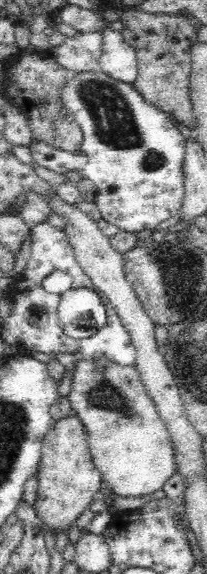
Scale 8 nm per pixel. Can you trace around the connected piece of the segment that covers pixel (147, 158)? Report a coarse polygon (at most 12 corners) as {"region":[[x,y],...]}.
{"region":[[69,72],[57,115],[83,140],[33,138],[78,171],[121,231],[178,217],[186,137],[133,83]]}

